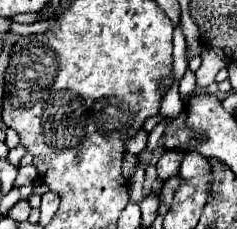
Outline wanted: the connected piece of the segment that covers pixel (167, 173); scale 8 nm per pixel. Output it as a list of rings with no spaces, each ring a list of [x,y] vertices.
[[[165,152],[161,156],[161,160],[157,162],[157,176],[159,180],[169,180],[171,176],[175,176],[179,172],[179,164],[183,160],[183,152]]]

